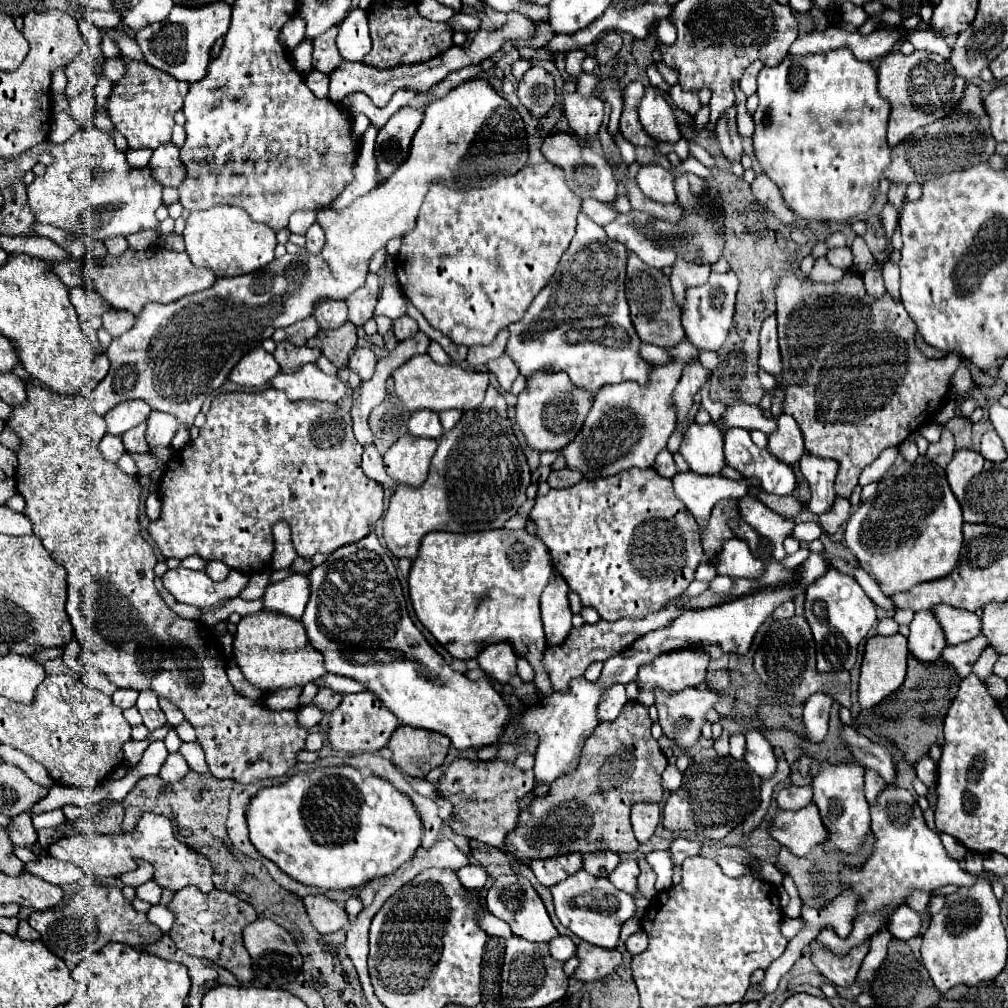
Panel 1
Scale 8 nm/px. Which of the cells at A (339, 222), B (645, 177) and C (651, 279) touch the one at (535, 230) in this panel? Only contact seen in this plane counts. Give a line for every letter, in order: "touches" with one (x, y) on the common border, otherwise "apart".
A: touches (458, 190)
B: apart
C: apart

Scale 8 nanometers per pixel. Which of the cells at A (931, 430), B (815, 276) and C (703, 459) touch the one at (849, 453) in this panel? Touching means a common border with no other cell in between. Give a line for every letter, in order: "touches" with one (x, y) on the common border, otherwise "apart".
A: touches (924, 424)
B: touches (825, 282)
C: apart

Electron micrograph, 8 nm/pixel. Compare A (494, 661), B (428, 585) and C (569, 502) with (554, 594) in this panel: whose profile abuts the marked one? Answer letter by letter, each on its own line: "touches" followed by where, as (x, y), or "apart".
A: apart
B: touches (540, 611)
C: touches (563, 578)

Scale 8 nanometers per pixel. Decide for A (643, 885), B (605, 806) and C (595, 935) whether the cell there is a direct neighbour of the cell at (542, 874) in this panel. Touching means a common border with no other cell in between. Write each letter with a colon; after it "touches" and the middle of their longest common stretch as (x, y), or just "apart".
A: apart
B: touches (555, 856)
C: touches (566, 877)

